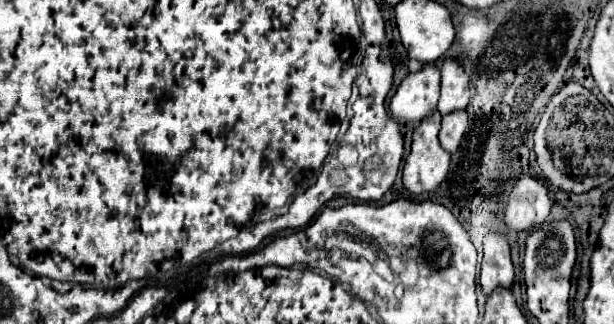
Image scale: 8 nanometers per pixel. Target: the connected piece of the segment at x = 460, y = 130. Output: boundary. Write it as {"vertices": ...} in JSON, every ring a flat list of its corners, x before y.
{"vertices":[[451,112,443,118,441,130,439,130,439,142,447,152,455,152,461,144,461,138,467,130,467,112]]}

